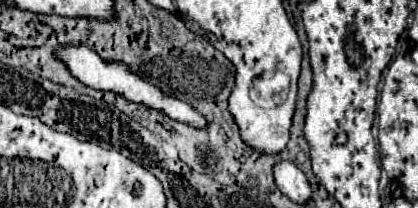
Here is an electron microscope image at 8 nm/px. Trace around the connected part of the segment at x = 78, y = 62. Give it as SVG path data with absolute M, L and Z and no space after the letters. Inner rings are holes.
M80 44L80 46L66 46L66 48L58 48L56 50L56 56L70 68L70 72L86 86L90 88L96 88L96 90L110 90L110 92L118 92L122 96L126 96L128 100L132 102L142 102L144 106L148 108L154 108L154 110L162 110L166 116L174 118L174 120L180 120L180 122L186 122L190 126L196 126L196 128L204 128L206 126L206 120L202 114L198 114L190 104L174 98L172 94L164 94L160 88L152 86L150 82L142 80L140 76L132 74L124 64L118 64L118 62L104 62L92 48Z

